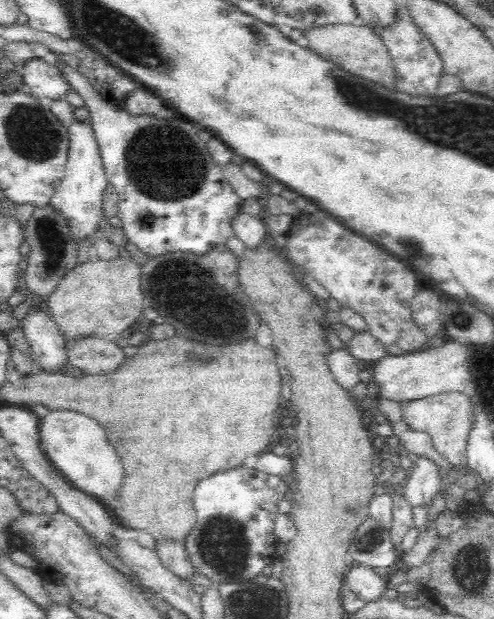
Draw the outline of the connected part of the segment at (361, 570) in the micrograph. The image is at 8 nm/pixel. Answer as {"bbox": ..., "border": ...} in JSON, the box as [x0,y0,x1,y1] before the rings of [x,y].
{"bbox":[344,564,387,603],"border":[[[357,564],[351,567],[344,578],[344,585],[352,593],[363,598],[366,603],[377,601],[384,596],[387,589],[387,579],[367,565]]]}

